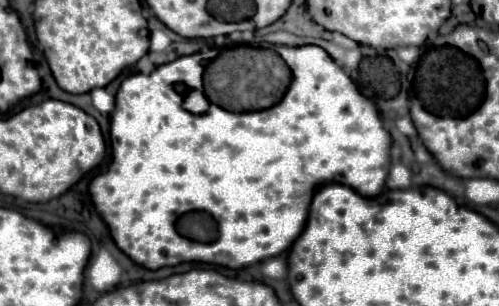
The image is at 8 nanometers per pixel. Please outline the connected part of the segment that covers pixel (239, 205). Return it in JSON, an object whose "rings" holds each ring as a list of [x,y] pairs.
{"rings":[[[317,45],[277,47],[277,53],[285,59],[285,63],[289,63],[289,69],[293,71],[293,87],[289,87],[289,91],[285,93],[285,99],[281,103],[277,103],[277,107],[269,107],[265,111],[251,111],[251,113],[231,113],[231,111],[225,111],[225,109],[211,104],[211,109],[207,113],[193,115],[187,109],[183,109],[183,99],[181,99],[181,93],[175,89],[175,85],[183,85],[185,89],[201,87],[205,65],[209,59],[215,59],[217,53],[219,53],[217,49],[211,49],[211,51],[207,49],[207,51],[199,51],[193,55],[179,57],[171,63],[165,63],[165,65],[157,67],[151,75],[135,73],[135,75],[127,77],[117,91],[117,107],[111,113],[113,161],[105,173],[97,175],[91,181],[89,193],[93,197],[97,211],[109,225],[111,237],[115,239],[117,247],[123,253],[127,253],[135,263],[139,263],[147,269],[173,267],[173,265],[179,265],[185,261],[201,261],[201,263],[233,267],[233,269],[261,263],[269,257],[277,257],[277,255],[285,253],[287,249],[291,249],[293,241],[301,235],[301,231],[305,227],[311,199],[319,187],[323,187],[327,183],[341,183],[341,185],[355,189],[363,197],[377,197],[377,193],[381,193],[385,189],[385,179],[387,179],[389,165],[391,165],[391,159],[389,159],[391,135],[383,129],[377,105],[371,99],[367,99],[365,95],[361,95],[361,91],[351,81],[351,77],[329,57],[329,53],[325,49],[321,49]]]}

